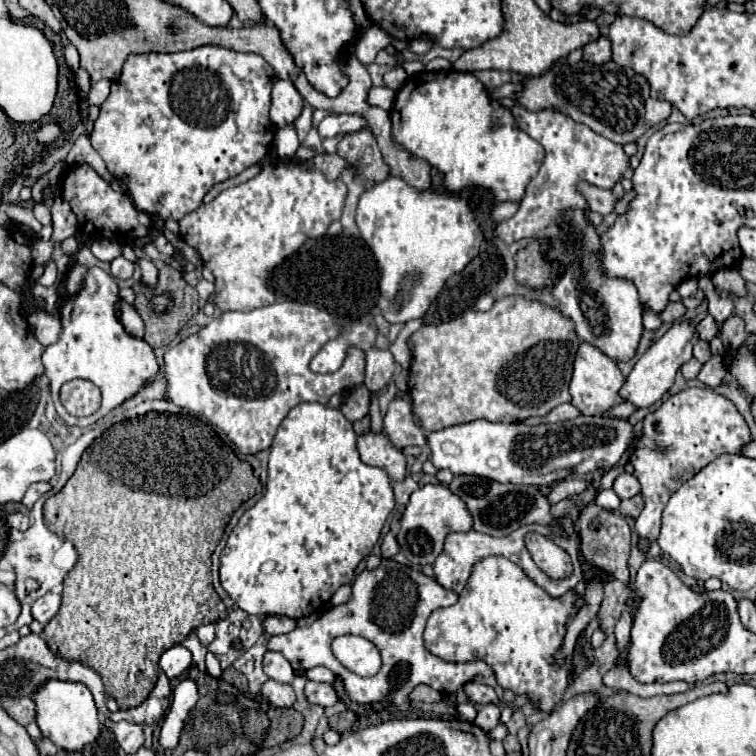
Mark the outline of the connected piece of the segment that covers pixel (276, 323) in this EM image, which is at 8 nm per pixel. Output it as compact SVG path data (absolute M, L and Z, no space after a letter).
M279 302L265 308L255 308L251 312L223 312L219 318L211 320L197 334L187 336L175 348L165 352L165 372L167 372L167 398L181 408L205 416L211 424L219 426L229 440L237 446L241 454L257 454L267 450L275 438L281 420L289 410L301 402L327 404L333 394L345 392L365 380L365 352L361 348L349 348L343 366L333 374L315 374L309 370L311 358L327 344L339 336L339 324L329 312L319 310L309 302Z

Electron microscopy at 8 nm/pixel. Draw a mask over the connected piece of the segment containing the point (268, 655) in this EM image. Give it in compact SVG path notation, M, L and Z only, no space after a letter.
M267 650L263 656L263 672L283 684L291 684L295 678L295 672L291 668L291 664L287 662L287 658L281 652L271 652Z

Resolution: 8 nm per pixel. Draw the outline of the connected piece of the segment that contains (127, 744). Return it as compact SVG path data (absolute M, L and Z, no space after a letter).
M105 718L105 726L115 734L115 740L119 742L119 746L127 754L135 754L145 742L145 734L143 734L141 724L133 724L133 722L127 722L127 720L113 722L113 720Z

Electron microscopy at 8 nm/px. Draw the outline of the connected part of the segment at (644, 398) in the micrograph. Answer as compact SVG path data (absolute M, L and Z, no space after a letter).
M675 322L665 336L661 336L635 364L633 372L627 376L625 384L619 390L619 396L625 402L631 402L635 408L649 408L651 404L655 404L657 400L663 398L663 394L667 394L667 390L673 386L675 374L681 368L683 362L687 362L693 354L693 346L697 344L697 334L691 322Z

